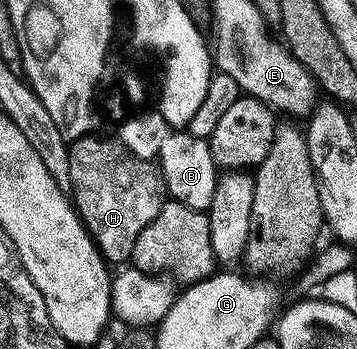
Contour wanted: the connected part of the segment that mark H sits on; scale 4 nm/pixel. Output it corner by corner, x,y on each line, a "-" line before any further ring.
92,134
84,135
69,145
68,167
70,198
79,218
104,260
118,266
129,261
140,232
159,215
166,191
159,167
153,161
131,154
118,156
119,147
113,144
101,142

